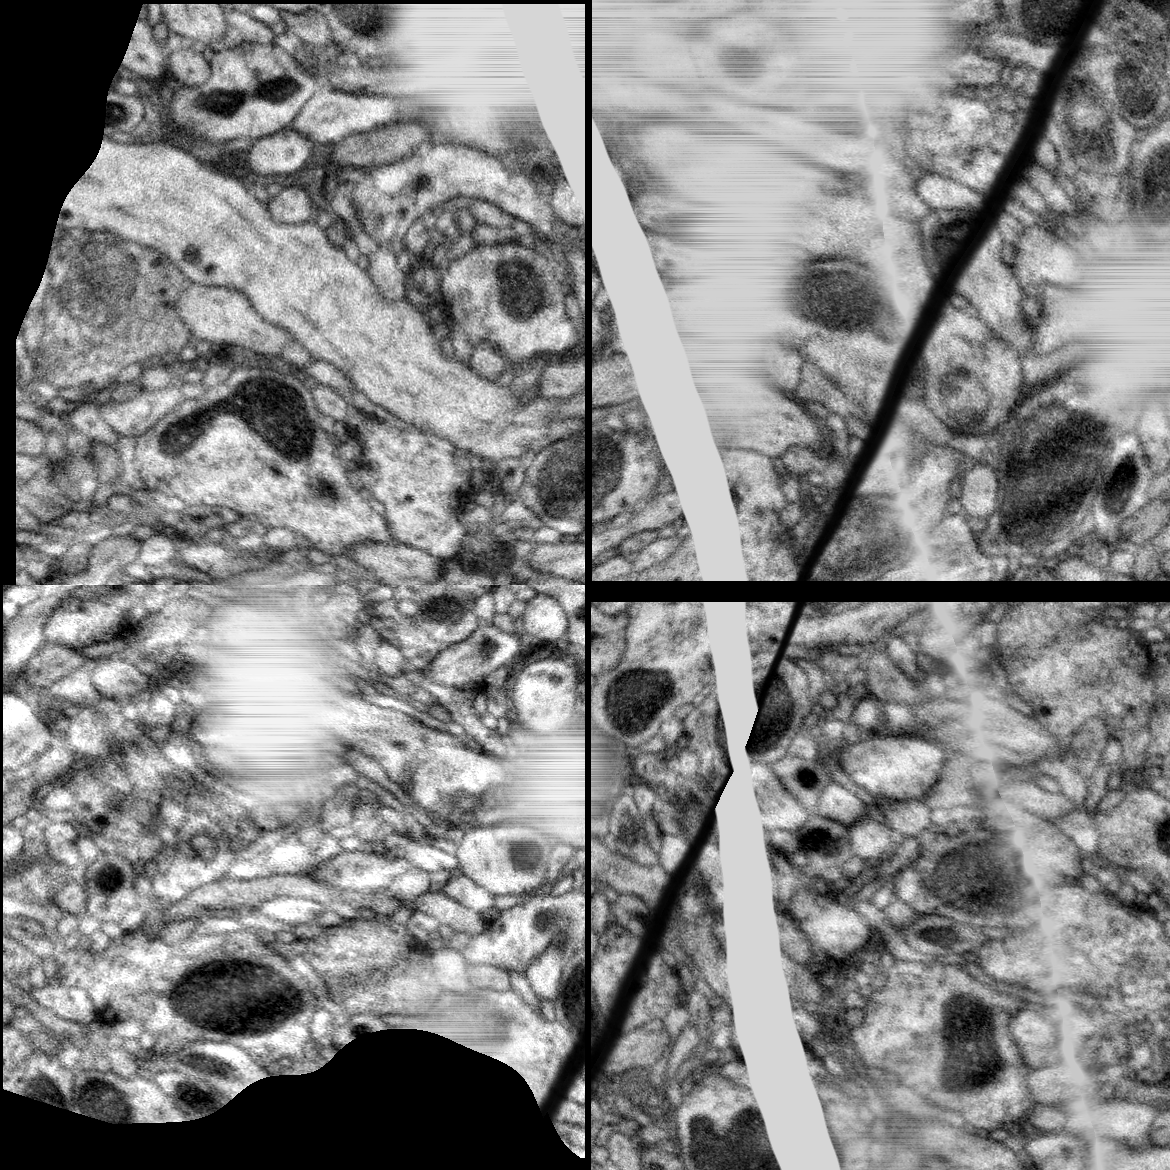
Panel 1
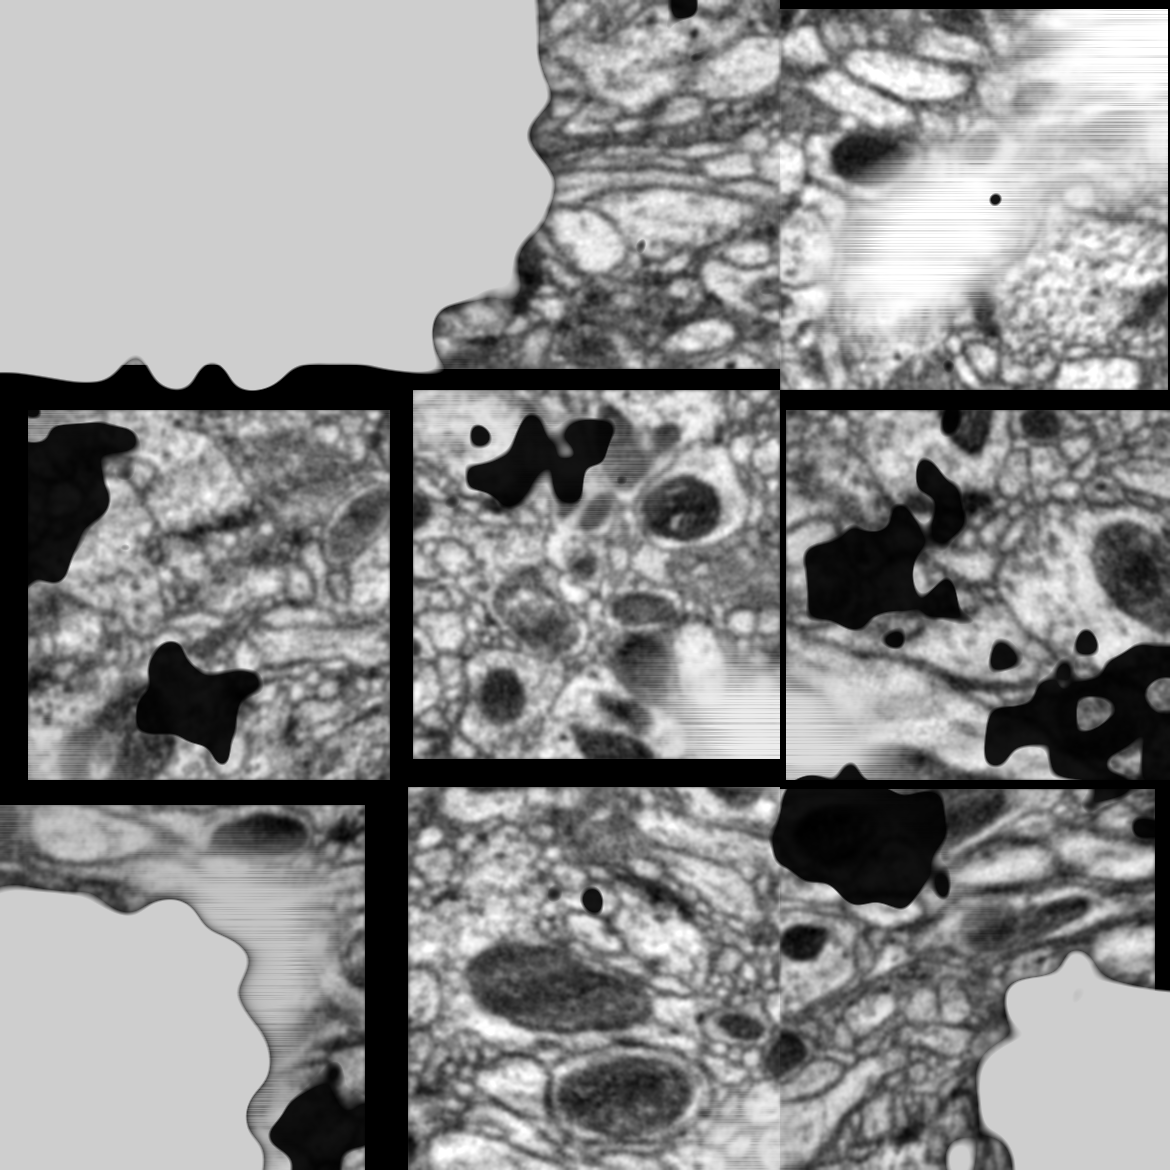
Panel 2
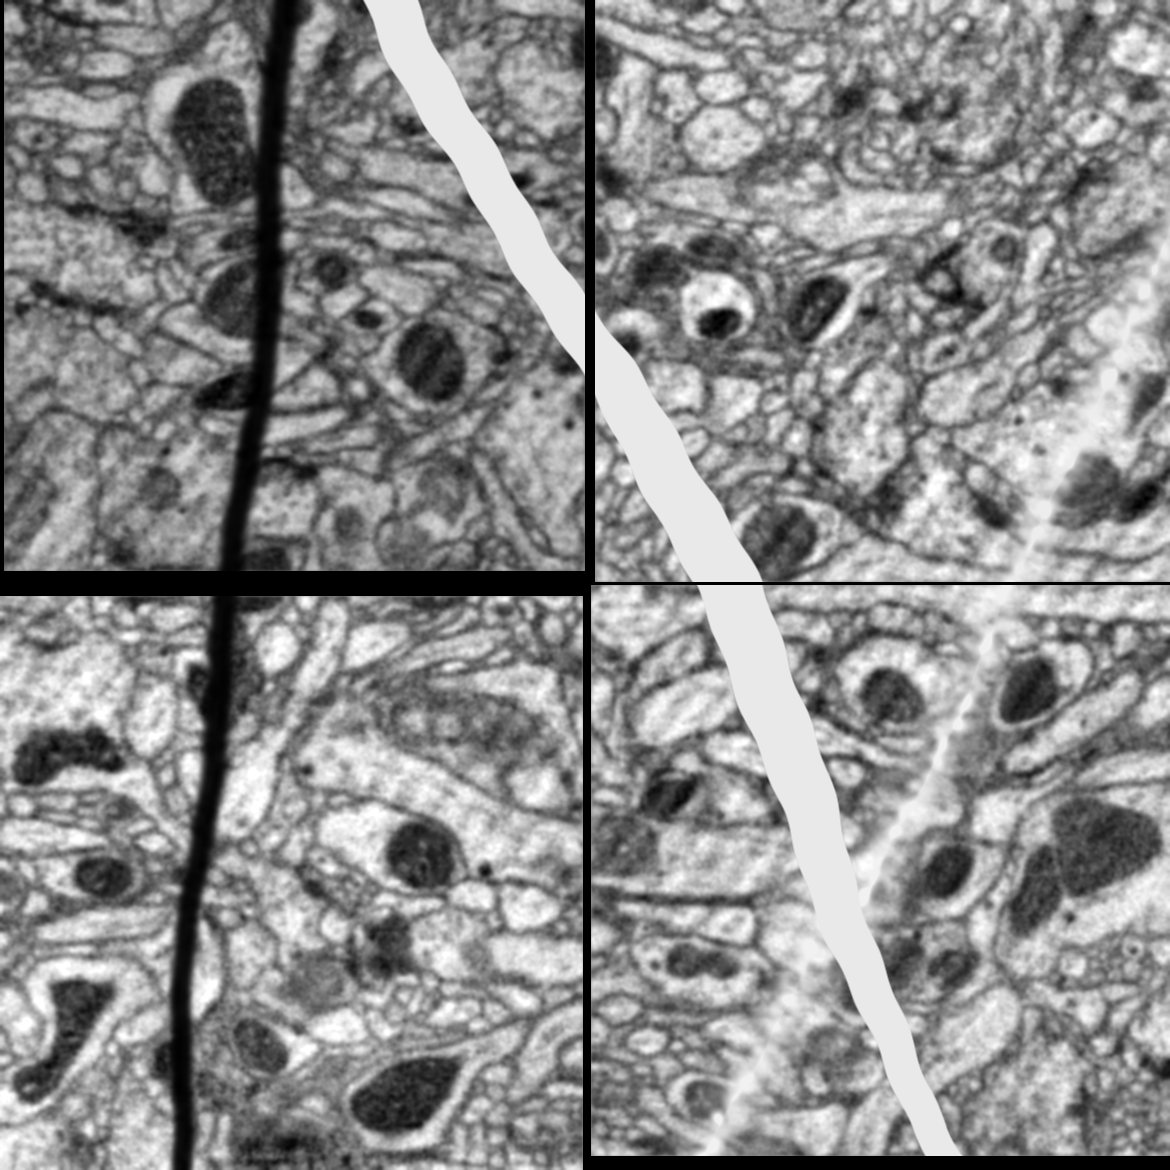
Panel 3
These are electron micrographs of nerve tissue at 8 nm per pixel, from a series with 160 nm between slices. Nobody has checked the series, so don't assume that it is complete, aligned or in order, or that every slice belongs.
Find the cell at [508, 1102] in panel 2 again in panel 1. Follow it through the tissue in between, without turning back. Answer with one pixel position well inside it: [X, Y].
[1054, 859]

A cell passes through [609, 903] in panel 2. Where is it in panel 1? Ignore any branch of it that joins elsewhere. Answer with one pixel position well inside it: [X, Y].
[1057, 1084]

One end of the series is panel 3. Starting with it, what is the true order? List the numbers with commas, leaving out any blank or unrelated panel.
3, 1, 2

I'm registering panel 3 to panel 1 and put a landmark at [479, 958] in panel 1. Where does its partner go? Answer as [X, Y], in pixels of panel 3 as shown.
[697, 26]

